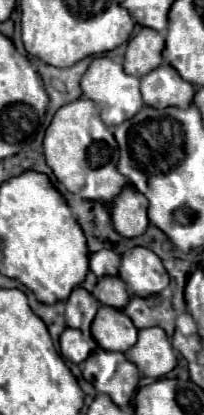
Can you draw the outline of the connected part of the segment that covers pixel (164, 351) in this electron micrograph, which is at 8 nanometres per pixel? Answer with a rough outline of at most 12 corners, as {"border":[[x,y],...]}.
{"border":[[161,328],[139,330],[125,352],[141,374],[161,378],[177,364]]}

